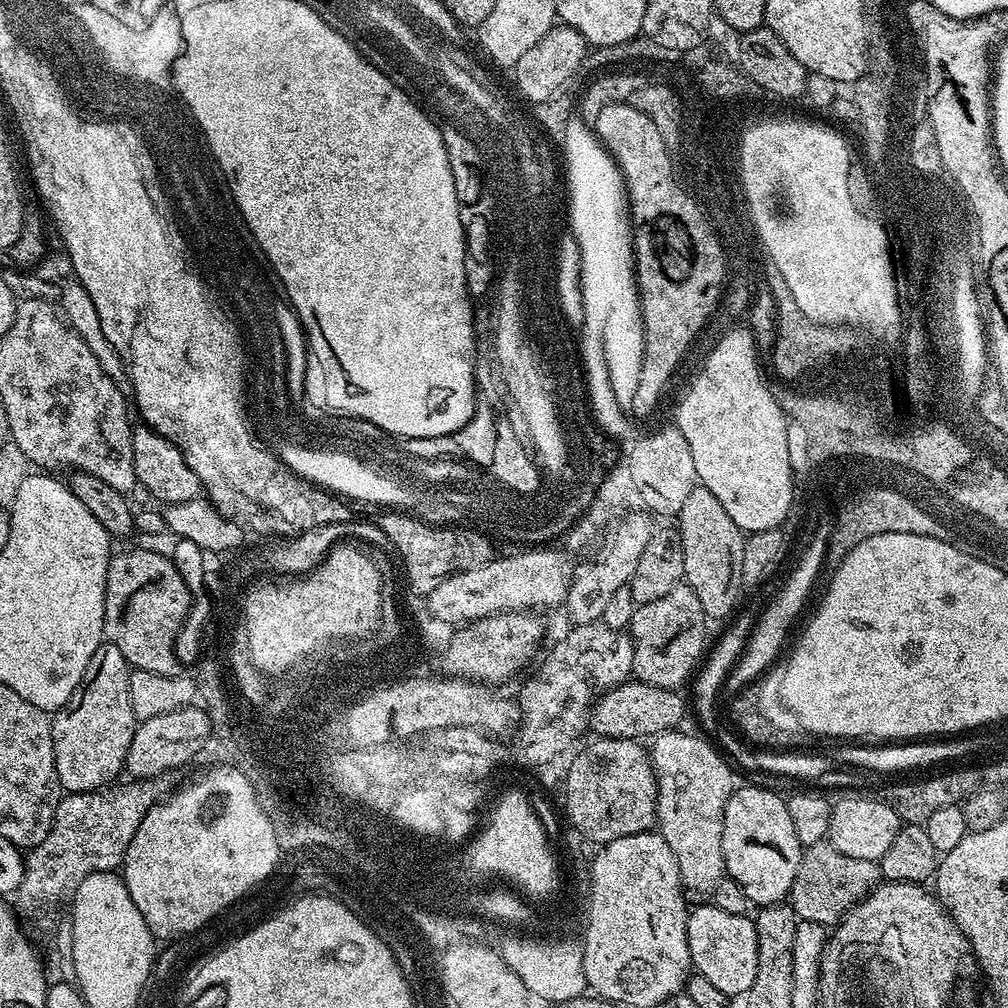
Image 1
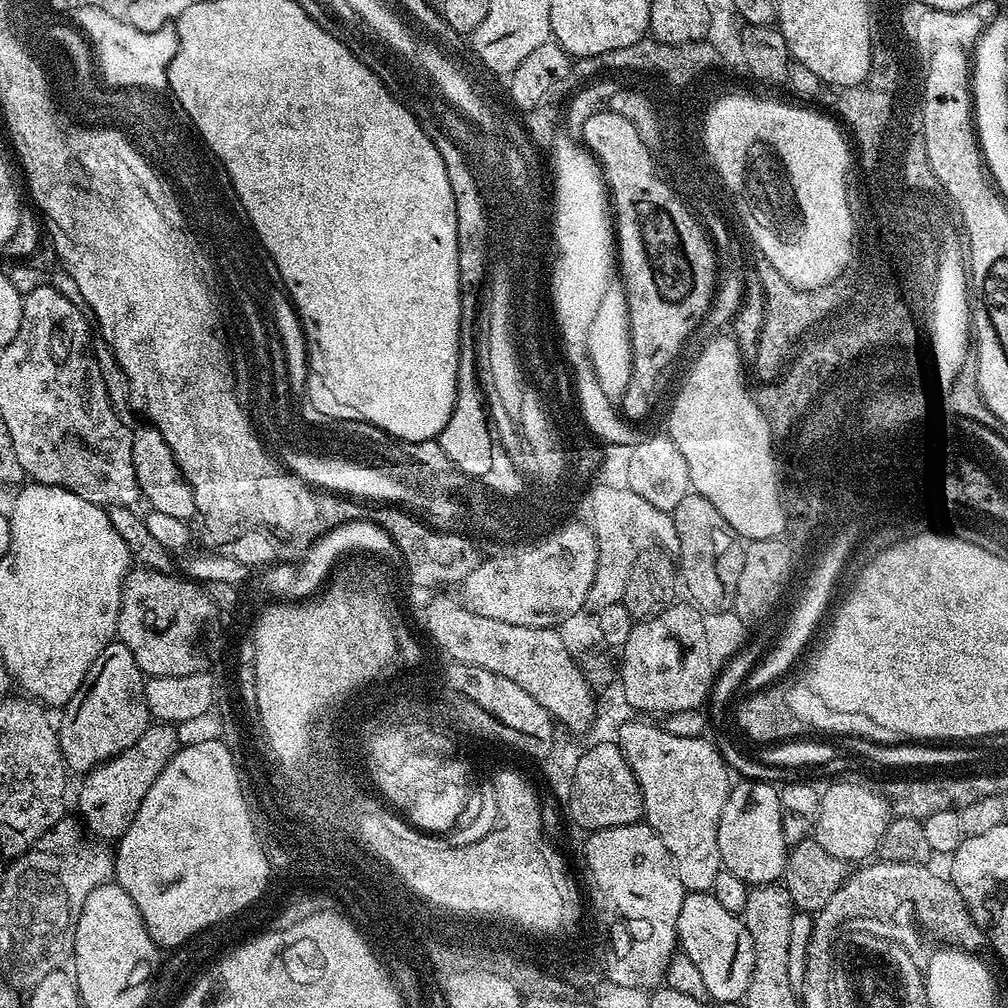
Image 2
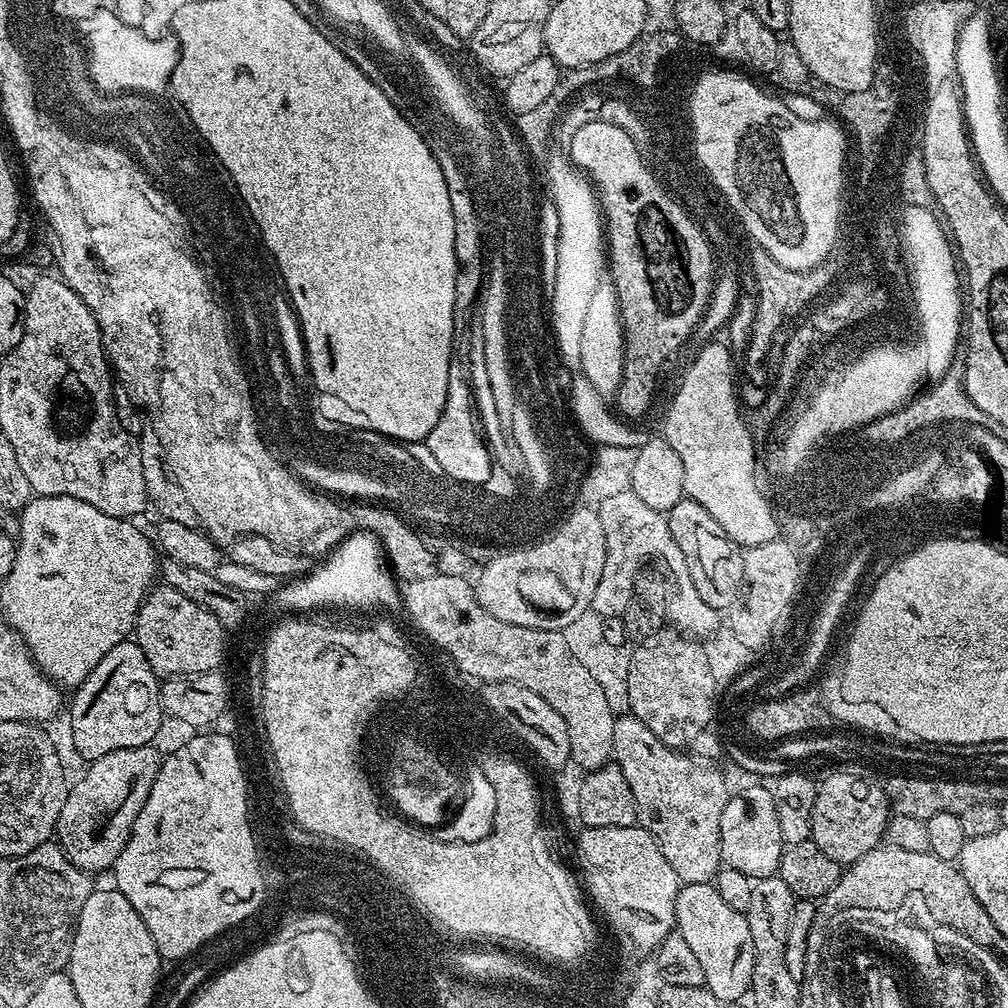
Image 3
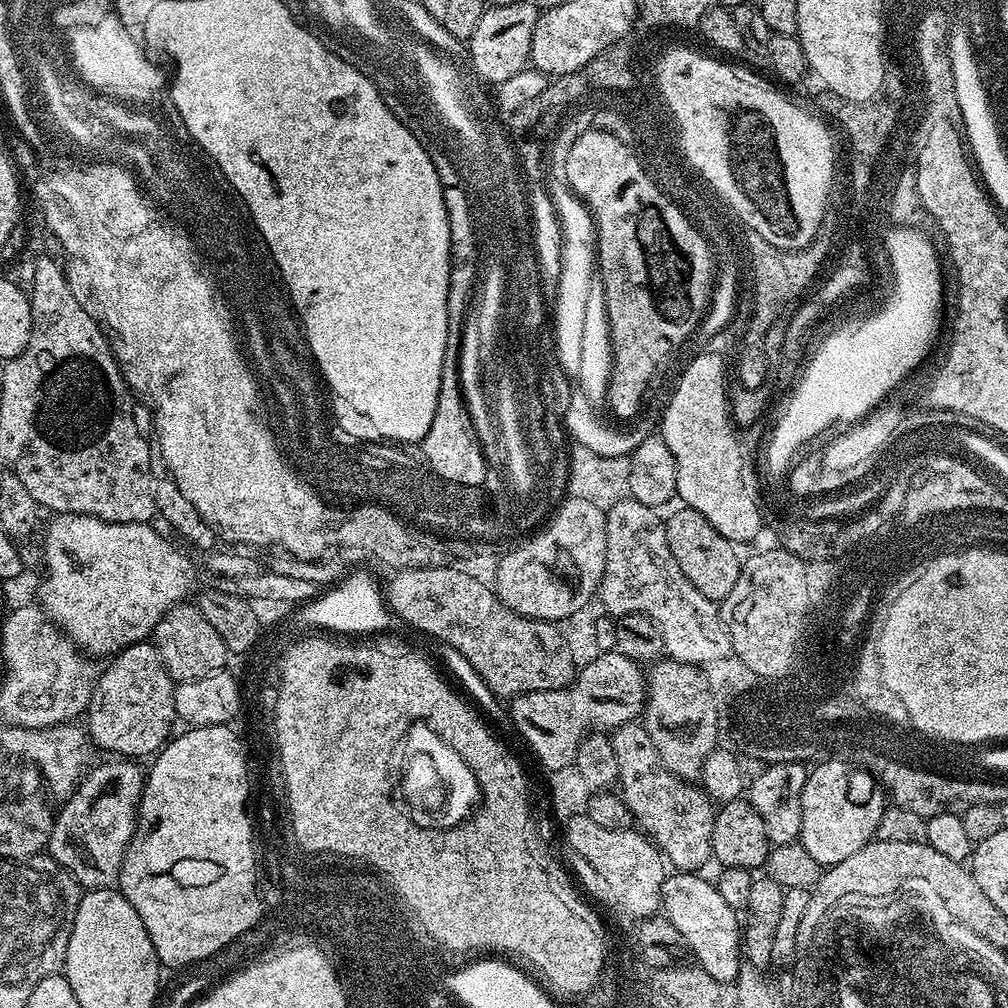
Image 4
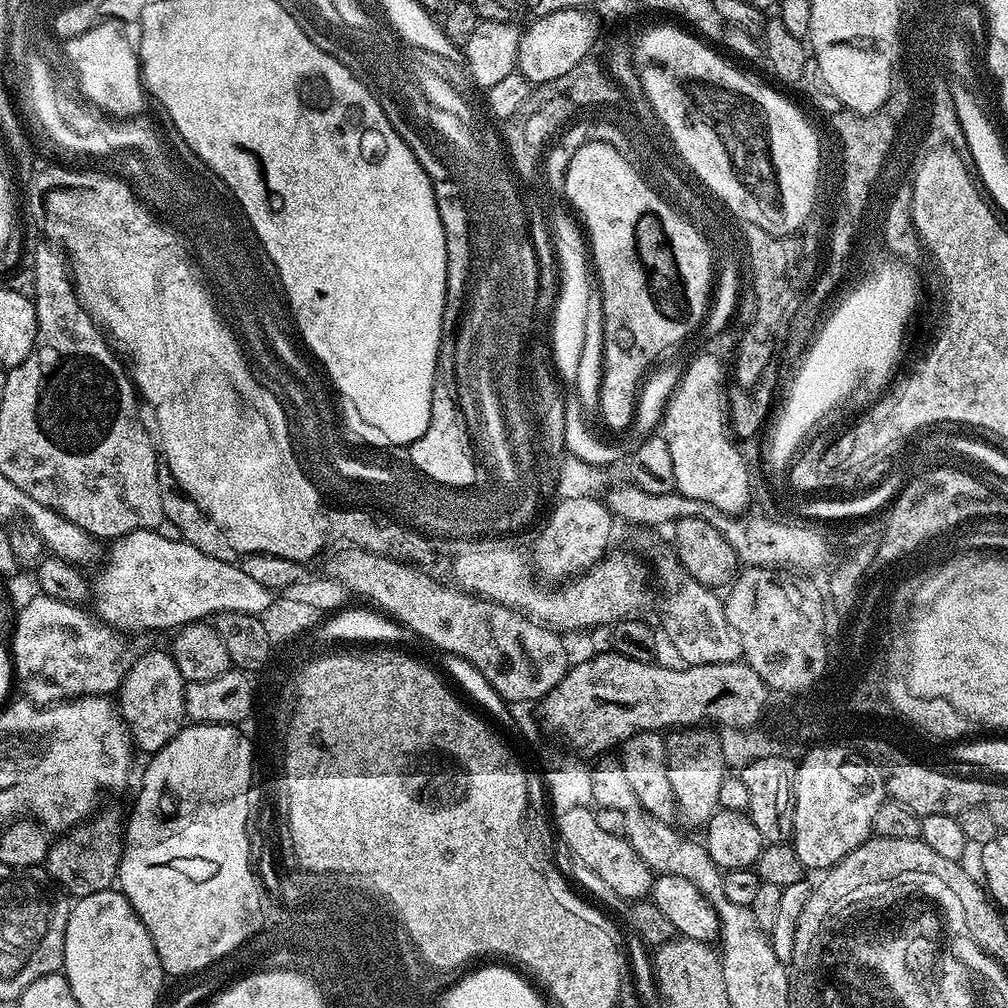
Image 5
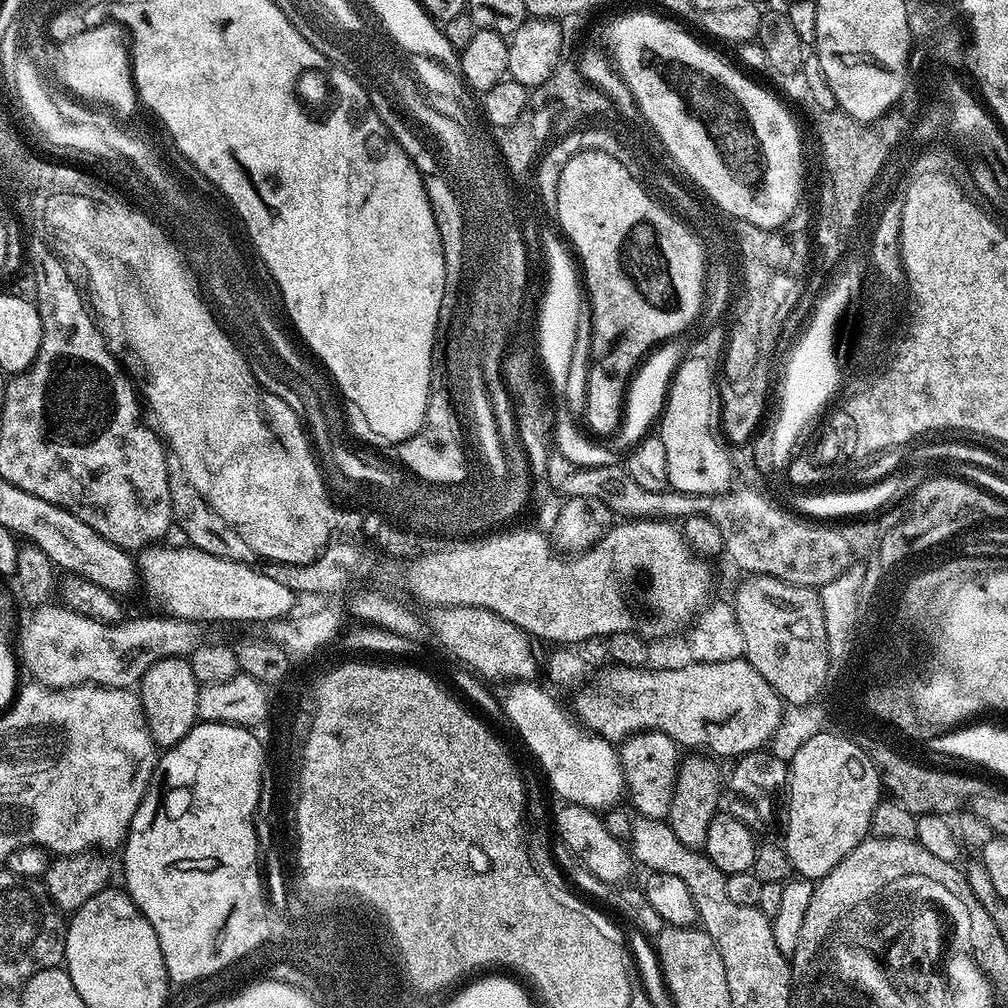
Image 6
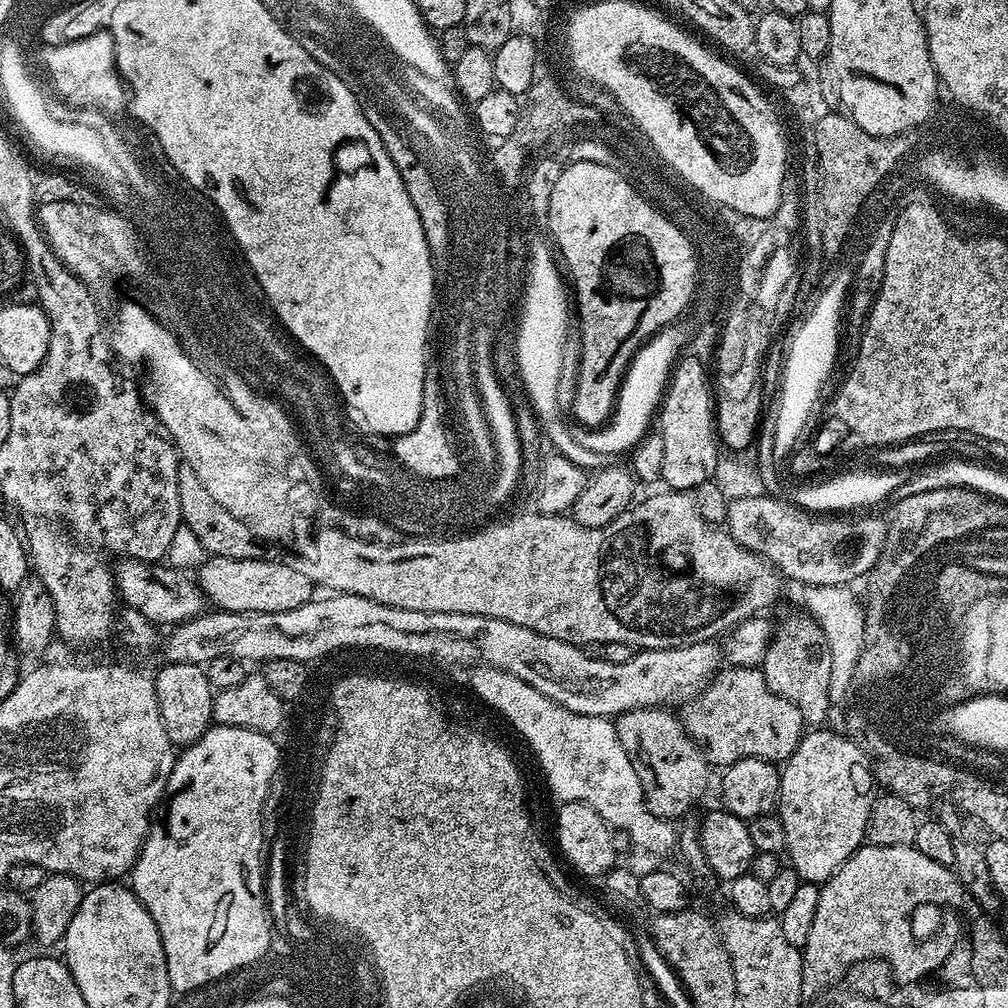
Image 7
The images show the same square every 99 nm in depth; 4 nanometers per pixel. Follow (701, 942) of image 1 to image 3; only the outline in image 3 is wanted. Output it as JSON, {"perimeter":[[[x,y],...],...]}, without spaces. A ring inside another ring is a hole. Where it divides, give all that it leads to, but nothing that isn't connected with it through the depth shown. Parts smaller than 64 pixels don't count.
{"perimeter":[[[711,883],[686,884],[676,895],[676,928],[686,938],[690,950],[694,950],[694,958],[702,965],[704,987],[711,990],[714,998],[721,1002],[740,1000],[749,995],[754,974],[754,942],[750,942],[750,926],[745,913],[730,910],[726,902],[718,895],[718,890]]]}

